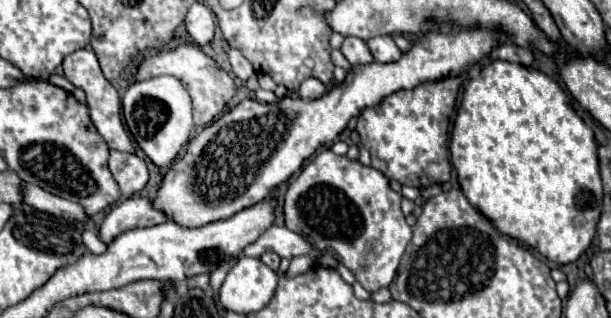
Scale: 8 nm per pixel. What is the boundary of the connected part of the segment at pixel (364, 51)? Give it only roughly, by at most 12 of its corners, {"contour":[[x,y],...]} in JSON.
{"contour":[[346,37],[340,51],[352,65],[372,61],[366,43]]}

